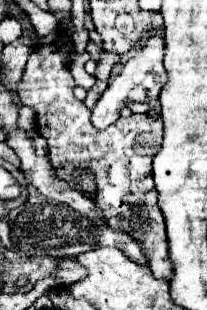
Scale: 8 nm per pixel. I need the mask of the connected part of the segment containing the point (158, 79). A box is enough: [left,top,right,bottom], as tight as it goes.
[91,34,167,130]

